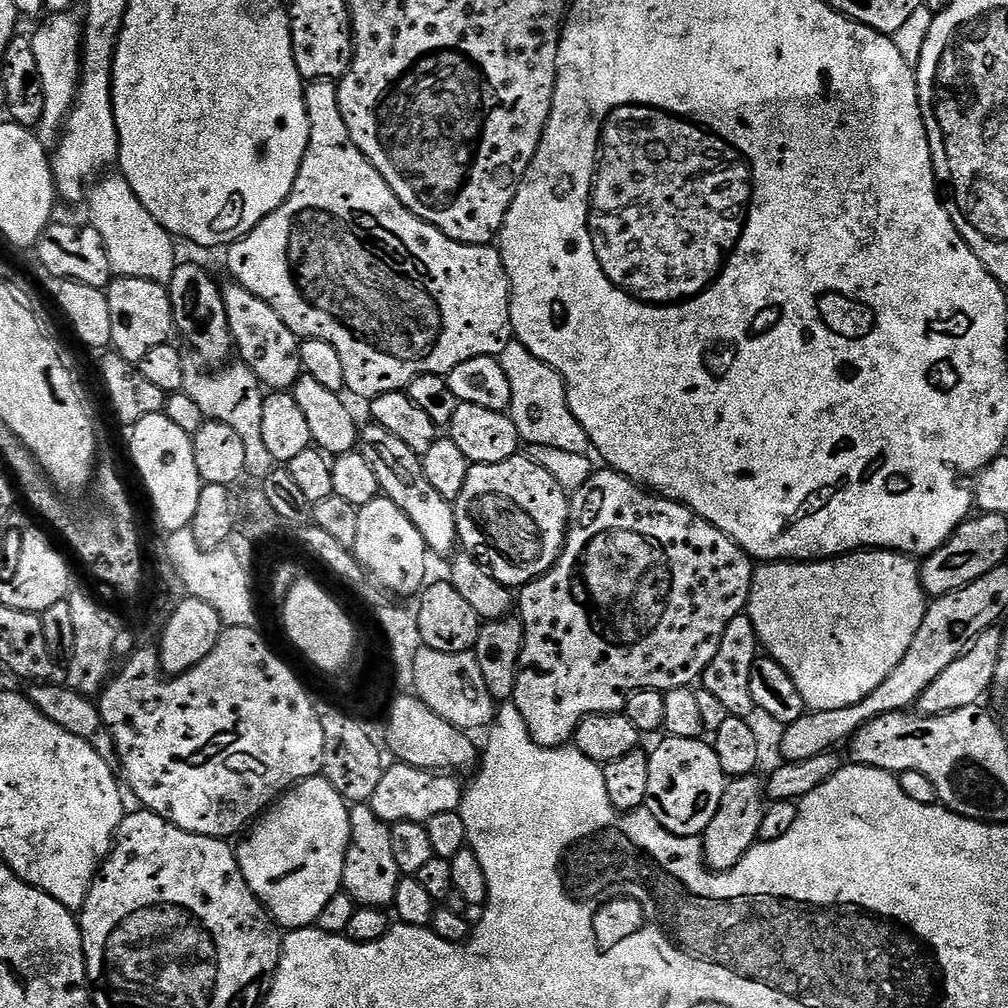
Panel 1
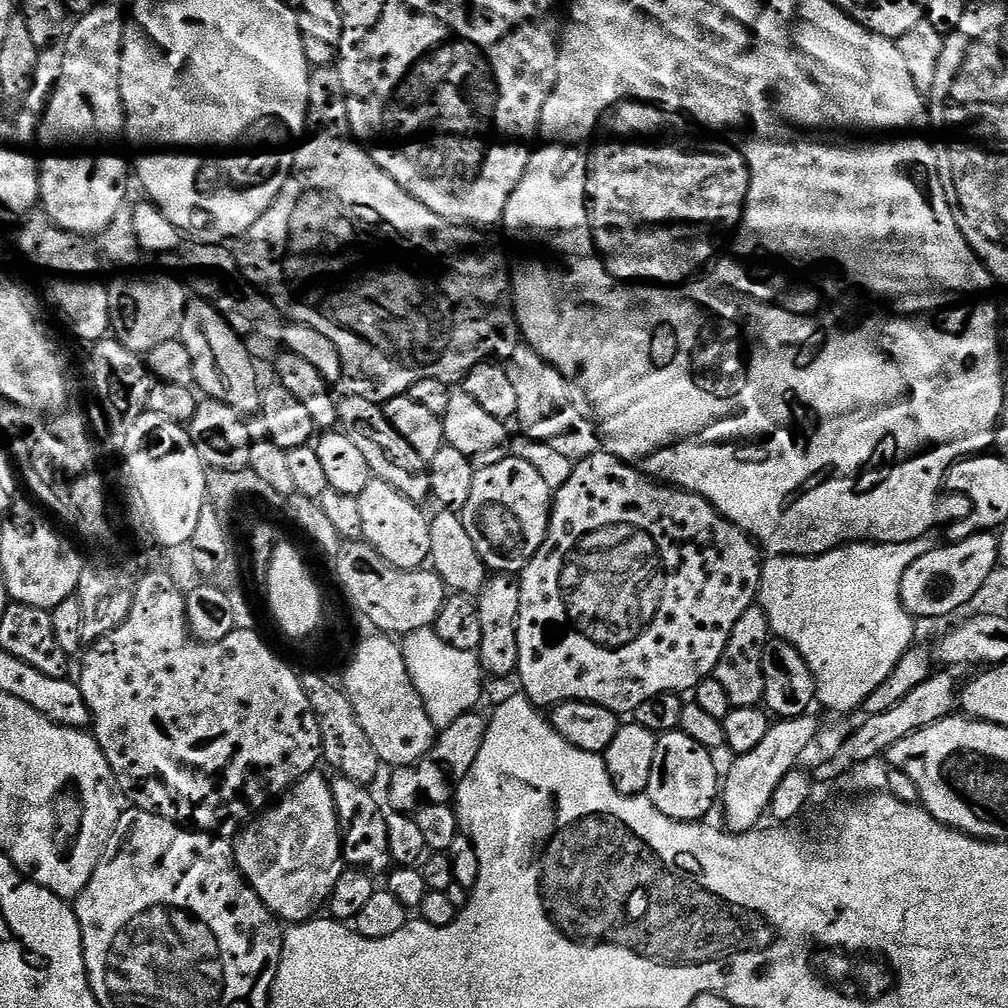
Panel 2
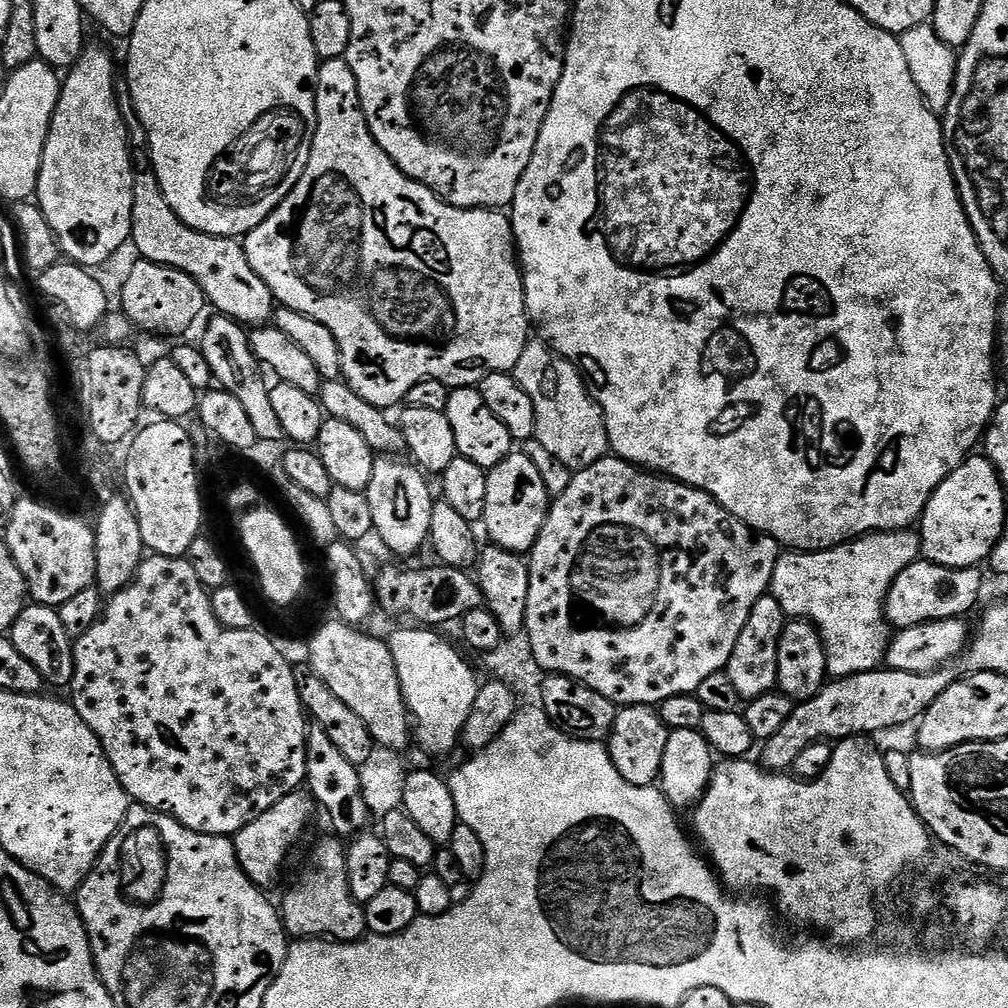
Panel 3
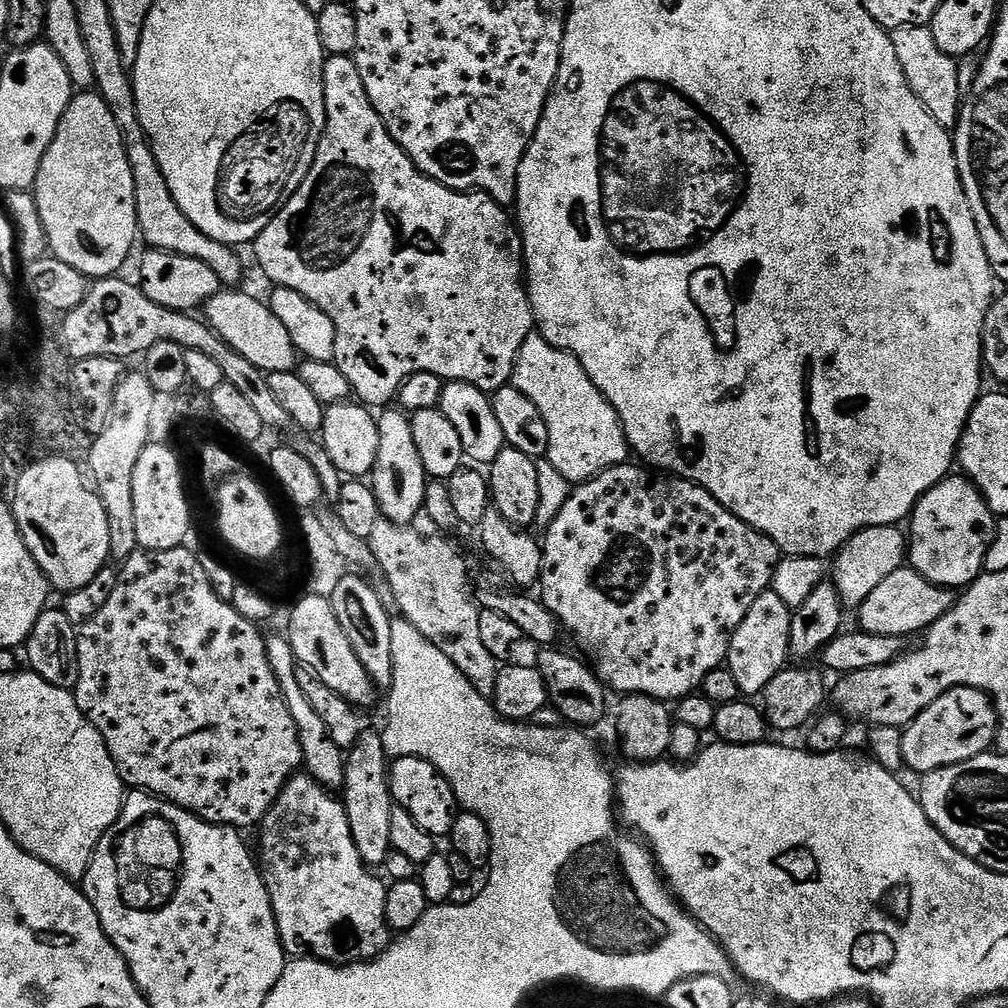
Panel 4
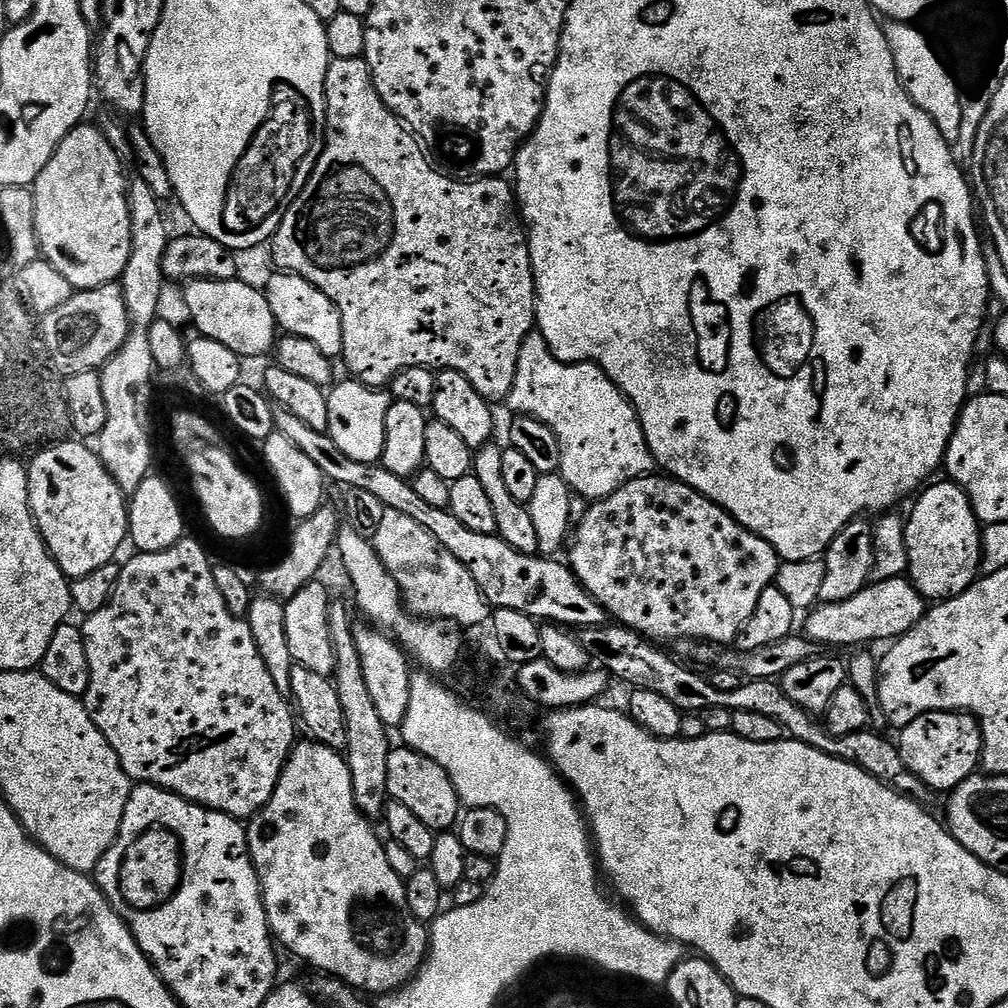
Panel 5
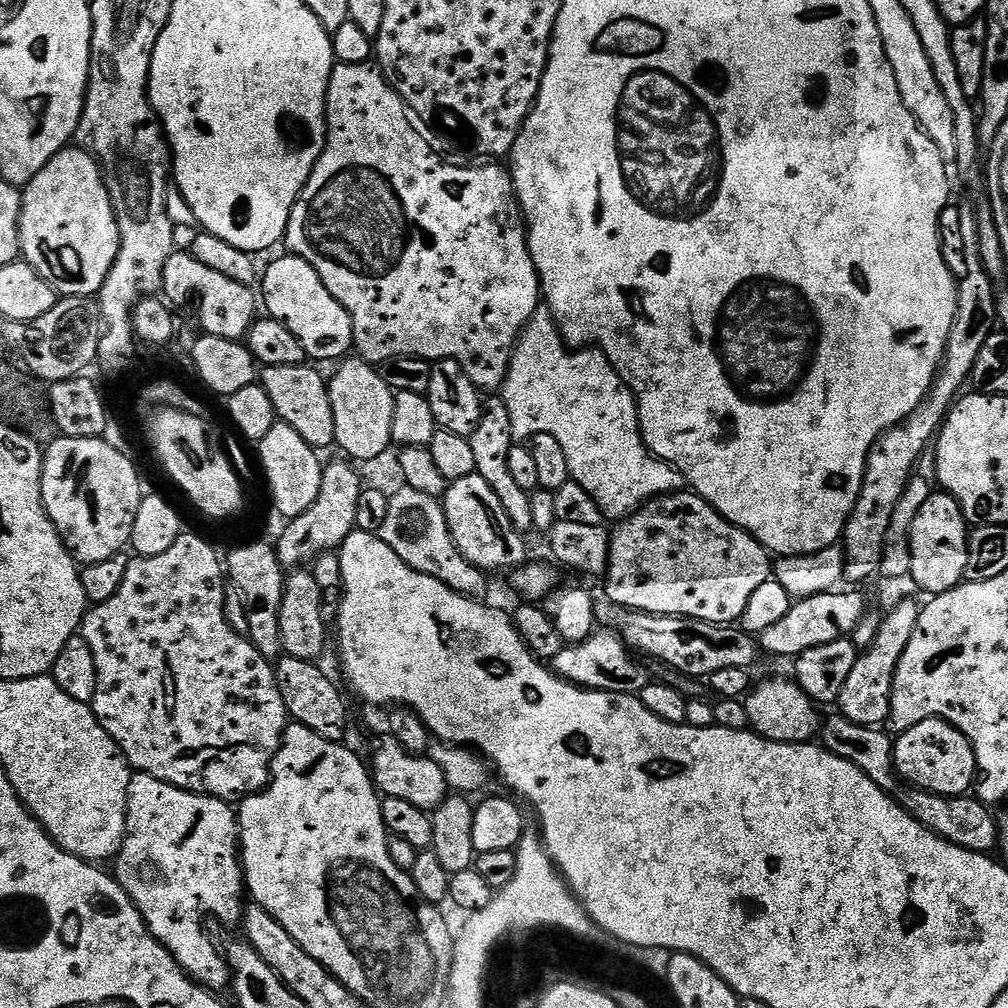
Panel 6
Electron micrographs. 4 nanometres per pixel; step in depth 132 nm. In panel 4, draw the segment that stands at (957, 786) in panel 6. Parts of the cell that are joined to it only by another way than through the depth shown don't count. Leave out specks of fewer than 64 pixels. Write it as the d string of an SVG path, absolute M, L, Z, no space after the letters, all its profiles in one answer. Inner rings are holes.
M952 688L942 698L930 702L903 729L902 752L905 765L917 774L942 770L958 762L966 762L989 751L996 742L998 717L996 705L987 692L977 688Z

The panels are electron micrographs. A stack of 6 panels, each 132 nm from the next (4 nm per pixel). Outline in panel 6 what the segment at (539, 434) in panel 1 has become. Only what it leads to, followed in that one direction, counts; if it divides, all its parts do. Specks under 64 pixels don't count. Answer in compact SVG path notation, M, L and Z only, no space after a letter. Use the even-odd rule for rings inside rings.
M547 307L536 309L516 340L512 361L504 379L502 399L506 402L506 410L510 410L513 441L527 442L534 434L550 434L550 438L562 446L562 454L566 454L570 480L586 490L609 521L624 520L636 509L643 508L647 501L667 496L669 492L681 491L685 487L686 481L680 471L653 456L645 446L644 437L640 435L640 413L636 411L636 398L612 363L595 347L573 350L565 344L564 335L560 333L560 327Z

